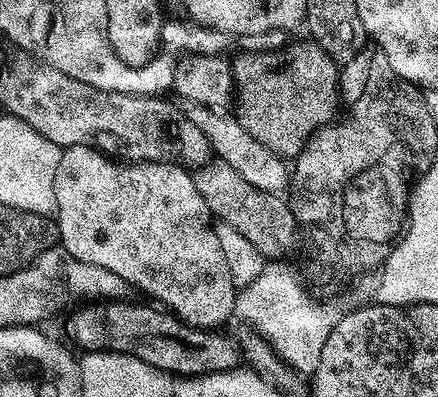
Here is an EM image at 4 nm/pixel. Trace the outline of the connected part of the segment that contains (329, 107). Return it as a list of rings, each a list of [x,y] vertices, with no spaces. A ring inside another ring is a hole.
[[[311,38],[301,39],[300,48],[298,40],[295,41],[294,60],[290,66],[276,70],[274,66],[258,66],[258,62],[254,62],[254,66],[238,65],[238,74],[242,92],[236,110],[240,112],[238,118],[243,130],[254,140],[257,140],[258,134],[270,134],[266,148],[283,159],[296,158],[311,135],[335,117],[340,68]],[[316,66],[326,66],[326,70],[316,70]],[[274,100],[278,104],[276,108]]]

